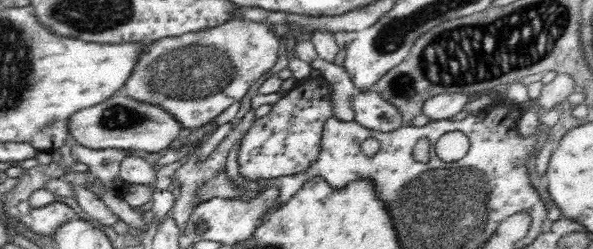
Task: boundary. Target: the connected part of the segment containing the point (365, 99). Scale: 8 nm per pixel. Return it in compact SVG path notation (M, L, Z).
M377 91L356 93L352 100L354 120L377 132L393 132L404 125L401 111Z

